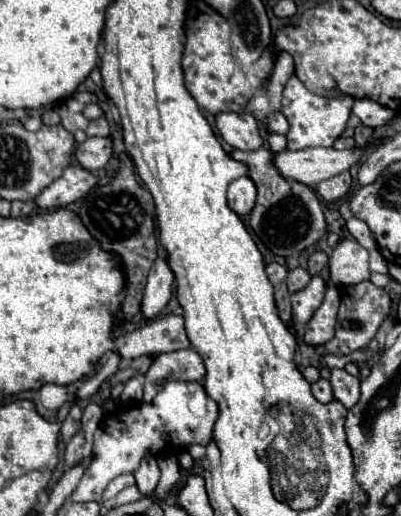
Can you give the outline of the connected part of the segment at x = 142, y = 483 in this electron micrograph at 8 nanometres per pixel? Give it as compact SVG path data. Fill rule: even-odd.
M145 456L141 460L141 466L137 468L135 472L135 480L137 480L137 488L143 492L143 494L149 494L157 488L157 482L159 482L159 466L157 466L157 460L155 456Z

